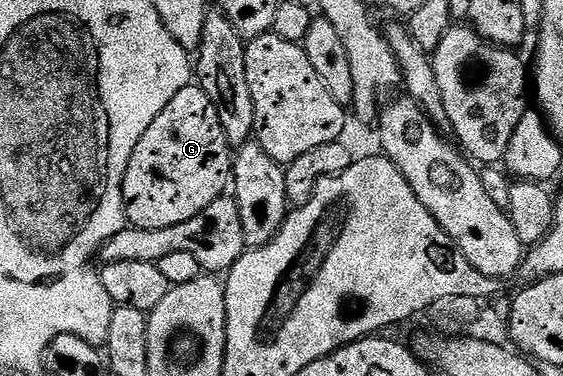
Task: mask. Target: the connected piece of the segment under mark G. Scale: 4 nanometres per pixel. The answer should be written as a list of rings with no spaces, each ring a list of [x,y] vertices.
[[[185,87],[148,125],[148,133],[140,137],[140,145],[128,161],[122,186],[127,224],[140,229],[168,229],[168,225],[192,221],[212,201],[223,198],[231,183],[232,148],[224,137],[220,117],[201,87]]]

